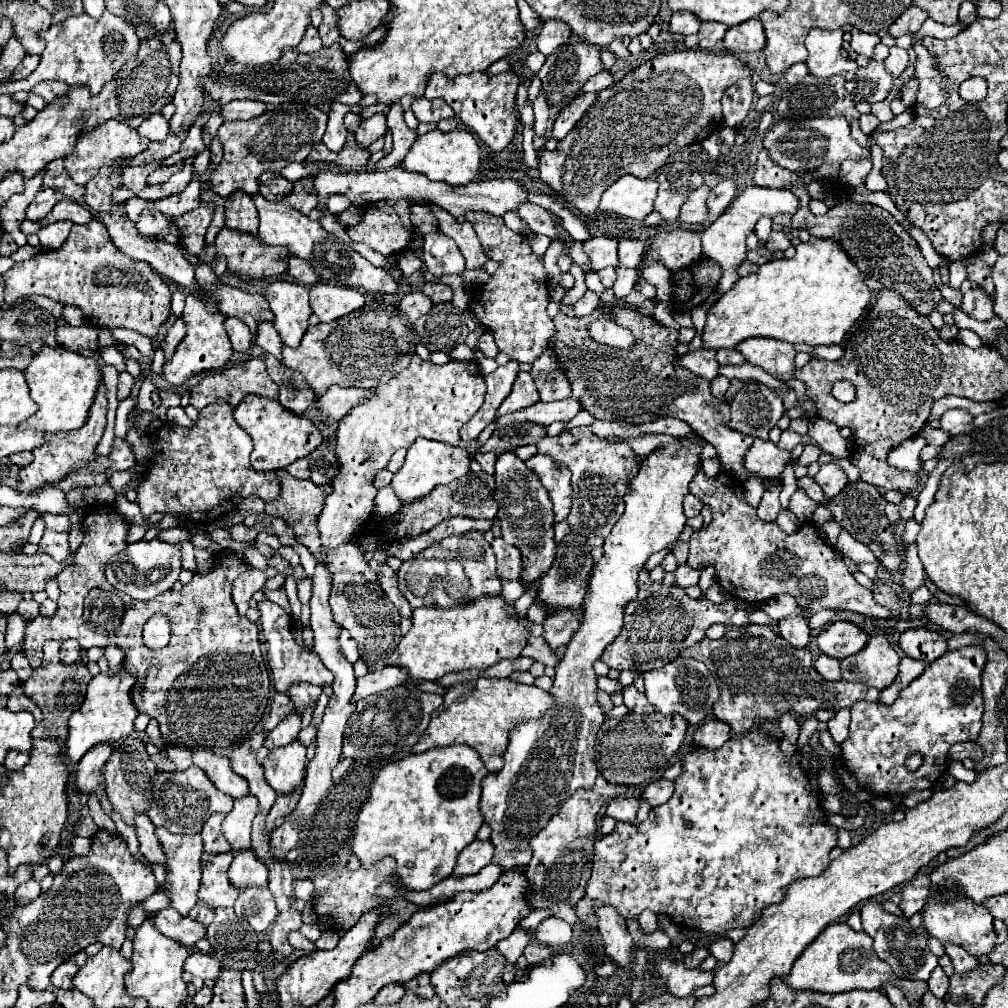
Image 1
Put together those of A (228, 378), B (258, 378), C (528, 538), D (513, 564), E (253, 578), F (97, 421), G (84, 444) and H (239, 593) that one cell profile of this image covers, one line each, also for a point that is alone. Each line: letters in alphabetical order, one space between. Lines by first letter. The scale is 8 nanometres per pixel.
A B
C
D
E H
F G

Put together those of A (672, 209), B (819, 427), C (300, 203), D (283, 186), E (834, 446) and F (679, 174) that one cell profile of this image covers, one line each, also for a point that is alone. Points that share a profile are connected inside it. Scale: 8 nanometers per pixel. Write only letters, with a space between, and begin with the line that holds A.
A F
B E
C
D

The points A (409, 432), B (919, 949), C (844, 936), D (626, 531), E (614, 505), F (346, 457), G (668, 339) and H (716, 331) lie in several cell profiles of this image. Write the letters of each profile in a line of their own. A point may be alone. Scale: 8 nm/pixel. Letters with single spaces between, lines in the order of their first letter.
A F
B
C
D
E
G
H

